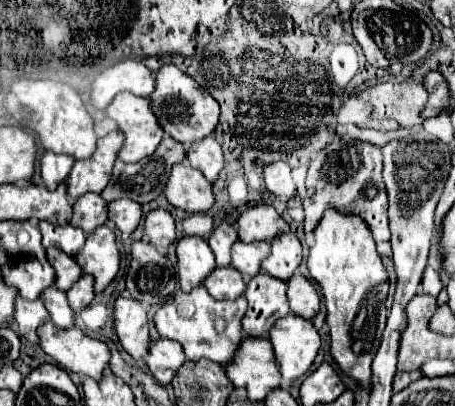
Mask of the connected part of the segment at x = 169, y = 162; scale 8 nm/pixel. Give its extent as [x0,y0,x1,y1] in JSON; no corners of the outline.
[102,136,186,204]

